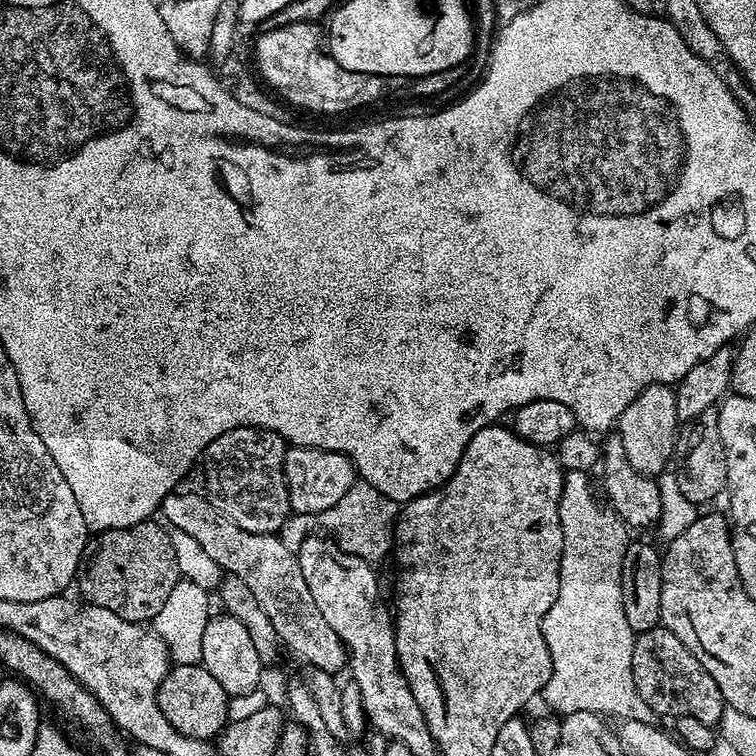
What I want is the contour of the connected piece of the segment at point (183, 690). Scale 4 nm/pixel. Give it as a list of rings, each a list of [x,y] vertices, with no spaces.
[[[176,664],[169,667],[168,674],[156,695],[158,706],[166,716],[166,722],[186,736],[195,740],[215,741],[229,723],[229,695],[221,683],[210,674],[203,664]]]

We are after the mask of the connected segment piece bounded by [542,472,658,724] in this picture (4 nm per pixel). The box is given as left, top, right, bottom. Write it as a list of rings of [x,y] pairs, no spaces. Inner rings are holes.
[[[586,472],[564,473],[564,489],[558,506],[564,539],[560,585],[554,606],[550,606],[550,610],[546,610],[546,618],[542,618],[542,634],[546,638],[552,659],[552,673],[544,687],[542,700],[550,704],[553,707],[551,709],[561,717],[579,712],[595,712],[605,718],[617,716],[617,721],[620,722],[637,720],[656,724],[656,713],[642,700],[635,688],[631,659],[634,656],[637,633],[633,632],[630,622],[626,622],[626,610],[622,610],[622,562],[630,543],[630,532],[611,507],[602,503],[598,492],[596,497],[588,479],[590,476]]]

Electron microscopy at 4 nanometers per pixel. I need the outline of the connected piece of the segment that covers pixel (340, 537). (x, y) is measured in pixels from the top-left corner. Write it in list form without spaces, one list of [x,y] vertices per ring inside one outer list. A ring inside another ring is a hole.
[[[363,482],[353,484],[342,498],[330,510],[320,513],[318,523],[334,537],[345,552],[361,556],[363,560],[377,562],[384,555],[389,555],[394,544],[394,529],[398,519],[398,505],[396,501],[386,498],[374,486]],[[336,535],[336,536],[335,536]]]

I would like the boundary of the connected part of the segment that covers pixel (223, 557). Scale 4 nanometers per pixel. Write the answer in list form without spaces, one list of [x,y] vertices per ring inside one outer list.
[[[184,491],[171,492],[160,503],[159,511],[162,516],[164,512],[165,516],[163,519],[172,528],[182,530],[182,534],[190,534],[190,538],[198,541],[202,550],[214,558],[221,573],[242,578],[242,582],[250,586],[254,598],[258,598],[258,606],[266,610],[274,630],[278,630],[278,638],[285,649],[292,648],[294,653],[314,664],[312,666],[319,672],[339,675],[339,671],[347,667],[344,643],[327,625],[326,618],[315,605],[293,547],[279,535],[256,534],[239,529],[229,518],[220,514],[204,494],[195,496],[192,492]]]

